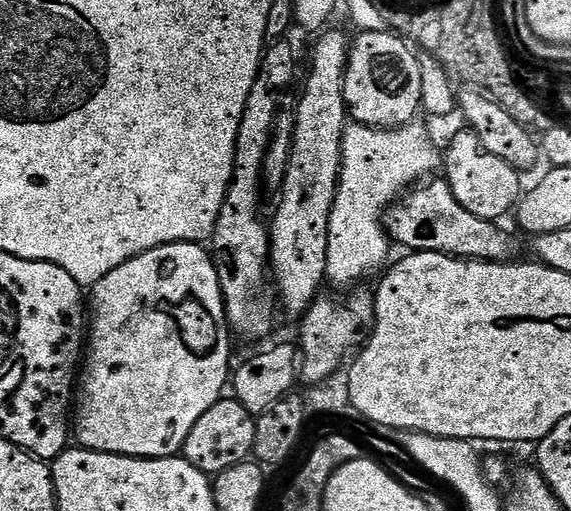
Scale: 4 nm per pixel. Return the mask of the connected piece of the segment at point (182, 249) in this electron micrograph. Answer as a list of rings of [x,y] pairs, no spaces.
[[[168,243],[159,245],[107,273],[91,288],[91,326],[87,331],[87,350],[83,355],[83,366],[79,371],[79,394],[75,399],[75,418],[71,431],[76,442],[88,451],[102,451],[112,455],[133,455],[137,459],[168,459],[176,456],[184,448],[187,433],[222,398],[224,389],[231,379],[229,367],[229,322],[225,319],[225,302],[217,276],[217,266],[213,264],[212,254],[199,243]]]

